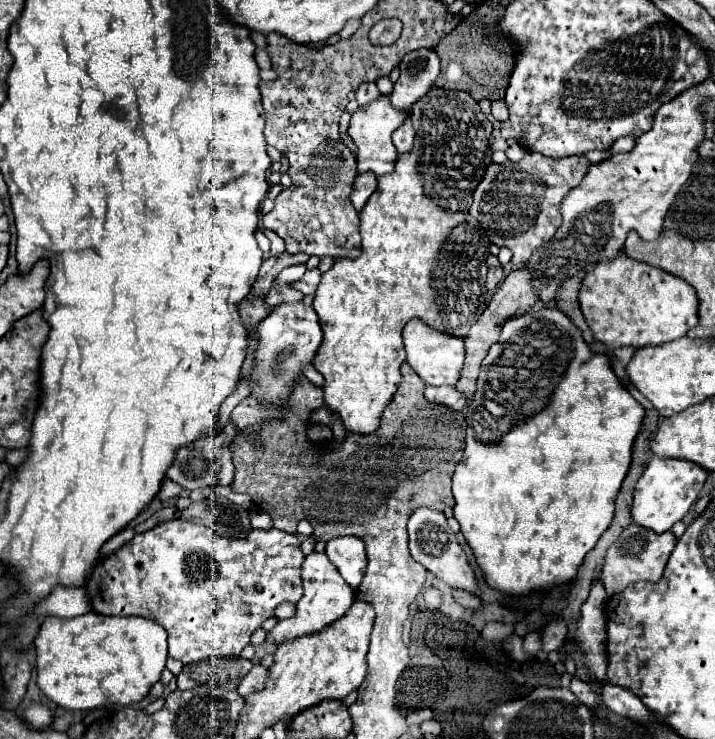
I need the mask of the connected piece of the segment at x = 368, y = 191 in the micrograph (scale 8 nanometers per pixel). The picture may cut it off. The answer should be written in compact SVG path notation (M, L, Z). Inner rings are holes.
M365 172L365 174L359 174L355 178L353 192L351 192L351 202L357 208L357 212L363 210L363 206L367 204L369 196L375 192L375 188L377 188L377 174Z

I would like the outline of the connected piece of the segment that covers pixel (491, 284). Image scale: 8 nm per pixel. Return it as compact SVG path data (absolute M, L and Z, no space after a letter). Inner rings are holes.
M495 256L487 258L487 266L489 266L489 274L487 274L485 286L487 290L495 290L501 284L501 280L505 278L503 268L501 268L501 264L499 264L499 260Z

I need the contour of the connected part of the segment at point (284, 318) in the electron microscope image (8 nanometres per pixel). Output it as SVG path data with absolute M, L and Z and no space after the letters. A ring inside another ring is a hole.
M303 302L279 304L265 320L261 320L261 324L257 324L257 330L259 346L253 362L251 394L265 404L283 404L289 398L293 384L303 376L301 366L313 362L321 344L323 332L319 326L317 312L313 310L313 306L305 306Z

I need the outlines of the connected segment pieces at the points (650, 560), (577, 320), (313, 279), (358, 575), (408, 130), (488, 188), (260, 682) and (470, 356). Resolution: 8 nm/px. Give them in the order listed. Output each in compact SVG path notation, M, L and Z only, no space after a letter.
M631 524L629 528L625 528L625 532L621 532L621 536L615 540L615 544L609 546L605 554L601 580L607 590L607 596L619 594L627 584L633 584L633 582L641 582L641 580L657 582L663 576L665 564L675 548L675 542L677 538L671 532L655 534L647 528L639 528L637 524Z
M585 270L579 272L575 278L571 280L565 280L557 292L557 300L555 300L555 308L559 308L561 312L565 312L571 322L583 332L583 340L587 344L593 342L593 336L591 336L591 328L587 326L583 314L581 314L581 308L579 308L579 302L577 302L577 292L579 292L579 286L581 286L581 280L585 276Z
M315 268L315 270L309 270L303 274L301 280L297 282L291 282L291 286L303 294L315 294L317 286L319 286L319 280L321 280L321 272Z
M357 536L331 538L325 544L325 554L331 560L331 564L339 570L339 574L345 578L345 582L355 590L361 584L367 566L363 540Z
M407 118L405 124L403 124L399 130L393 132L393 144L395 144L395 148L397 148L399 154L411 150L411 146L413 146L413 136L415 136L415 132L413 132L411 120Z
M527 152L519 162L493 162L487 166L481 184L473 190L473 204L469 212L481 228L489 228L493 232L493 238L489 238L491 244L511 248L513 264L525 264L531 252L549 242L553 232L561 226L559 204L565 194L583 180L587 168L589 160L585 156L553 160L539 152Z
M255 664L251 668L251 672L239 682L237 686L237 692L241 696L247 696L251 692L257 692L257 690L263 690L265 688L265 680L267 680L267 668L261 666L261 664Z
M515 270L511 272L503 284L497 288L495 296L491 298L489 306L485 308L485 312L481 314L481 318L471 326L469 330L469 336L465 338L465 350L467 350L467 358L465 358L465 366L463 366L463 372L461 372L461 378L459 378L459 384L457 388L465 394L473 394L475 392L475 380L479 376L479 366L483 362L483 358L487 356L489 348L493 342L499 340L499 334L501 334L501 328L505 324L505 320L511 320L511 318L517 318L517 316L523 316L535 302L537 302L537 296L531 288L531 278L529 278L529 272L527 270Z

